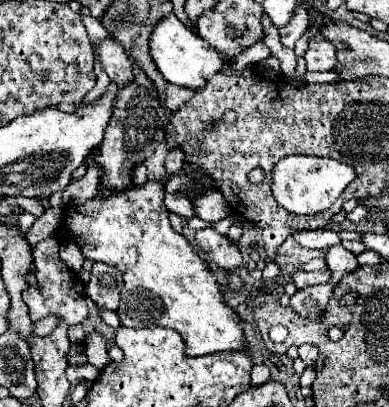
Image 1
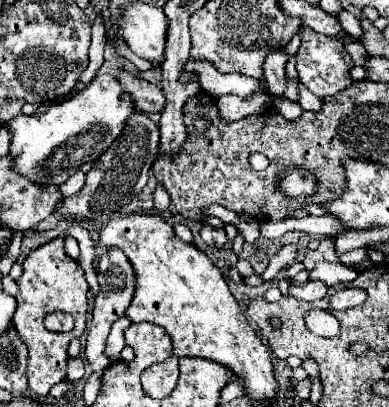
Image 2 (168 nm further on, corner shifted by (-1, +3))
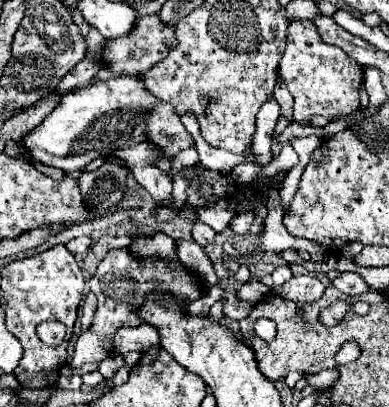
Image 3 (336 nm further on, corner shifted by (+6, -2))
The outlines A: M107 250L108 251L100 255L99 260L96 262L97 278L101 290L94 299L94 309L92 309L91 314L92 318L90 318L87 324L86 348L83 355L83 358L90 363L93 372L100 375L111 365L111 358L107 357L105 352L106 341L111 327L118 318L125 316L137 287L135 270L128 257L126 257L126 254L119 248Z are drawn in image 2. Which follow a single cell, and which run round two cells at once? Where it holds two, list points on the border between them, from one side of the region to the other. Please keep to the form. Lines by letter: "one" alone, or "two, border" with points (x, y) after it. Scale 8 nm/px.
A: one

